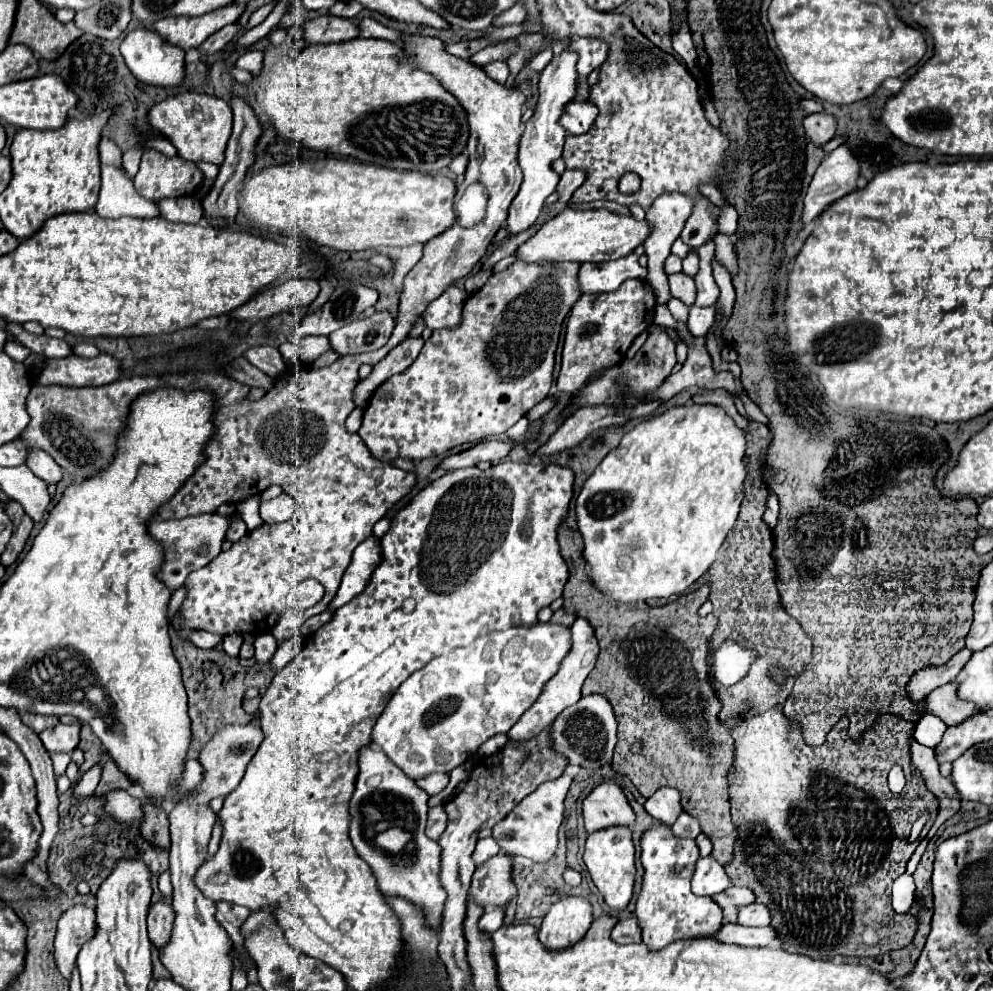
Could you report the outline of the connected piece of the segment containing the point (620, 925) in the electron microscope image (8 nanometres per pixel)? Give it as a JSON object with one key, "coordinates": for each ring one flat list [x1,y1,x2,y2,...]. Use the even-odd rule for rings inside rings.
{"coordinates":[[626,919,626,921,618,921,612,929,612,939,620,945,628,945,628,943,640,943,640,927,636,919]]}

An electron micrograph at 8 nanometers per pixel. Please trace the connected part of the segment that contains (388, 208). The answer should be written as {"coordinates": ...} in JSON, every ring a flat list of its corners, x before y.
{"coordinates":[[318,159,312,163,304,161,266,167,264,171,248,175,242,183,242,191,238,193,236,223,245,230,271,230,288,236,306,237,320,245,342,251,406,247,416,241,430,241,456,221,456,215,452,211,454,193,454,183,444,175,410,173,346,159]]}

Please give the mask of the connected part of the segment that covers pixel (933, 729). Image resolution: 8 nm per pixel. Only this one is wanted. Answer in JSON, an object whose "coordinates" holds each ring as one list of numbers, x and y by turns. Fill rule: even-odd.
{"coordinates":[[922,715,922,719,918,721,916,729,914,729,914,737,918,739,918,743,926,745,926,747,936,747,946,731,946,723,940,717,934,715]]}

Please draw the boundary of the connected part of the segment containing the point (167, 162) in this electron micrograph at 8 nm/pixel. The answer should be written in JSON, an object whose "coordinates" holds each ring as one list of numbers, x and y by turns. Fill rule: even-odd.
{"coordinates":[[146,151,142,155,140,171,134,177,134,187,136,191,150,199,150,201,160,201,164,197,182,197,194,193,194,189,202,183,200,179,200,169,194,163,184,161,182,157,166,157,160,151]]}

